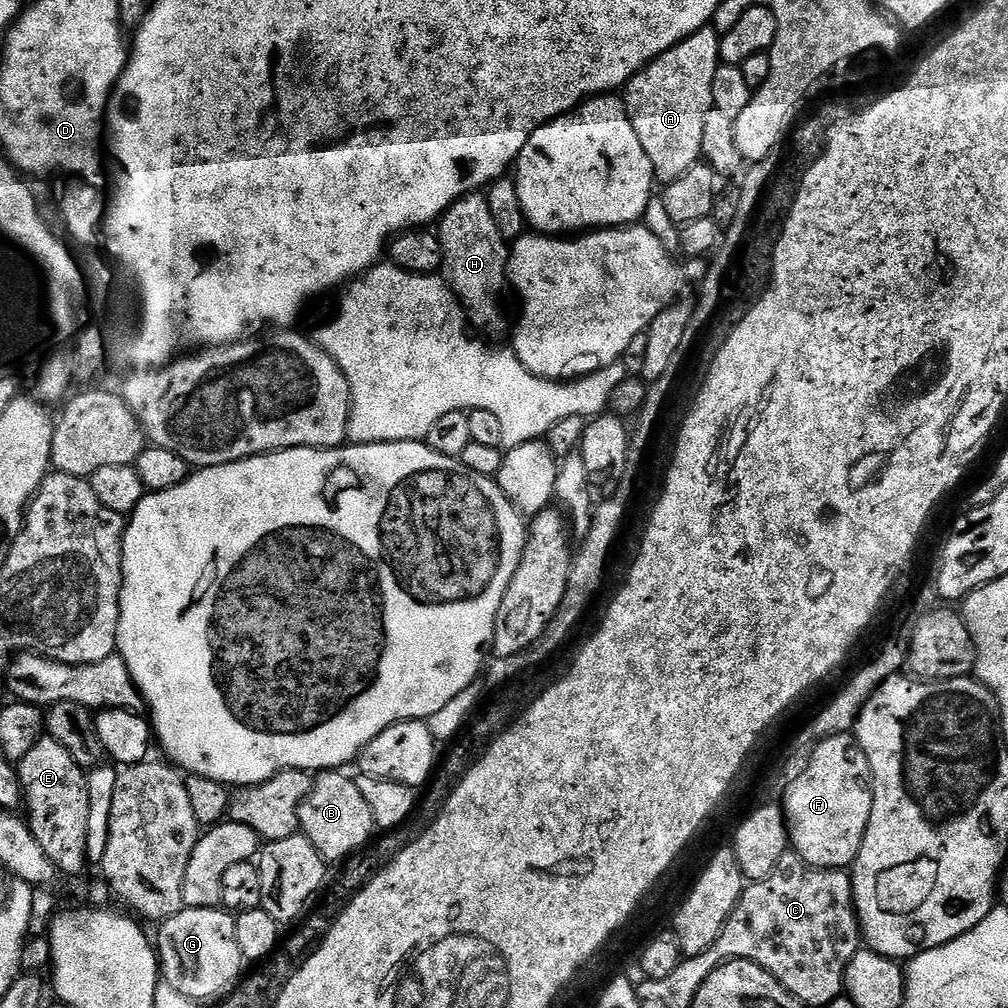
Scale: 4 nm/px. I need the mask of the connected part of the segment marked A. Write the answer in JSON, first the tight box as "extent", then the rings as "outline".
{"extent":[626,26,722,185],"outline":[[[712,26],[690,34],[657,60],[651,60],[626,85],[626,107],[634,134],[638,134],[638,142],[642,142],[642,150],[650,158],[653,177],[661,185],[682,178],[701,159],[706,118],[713,109],[714,74],[722,63],[720,37]]]}

